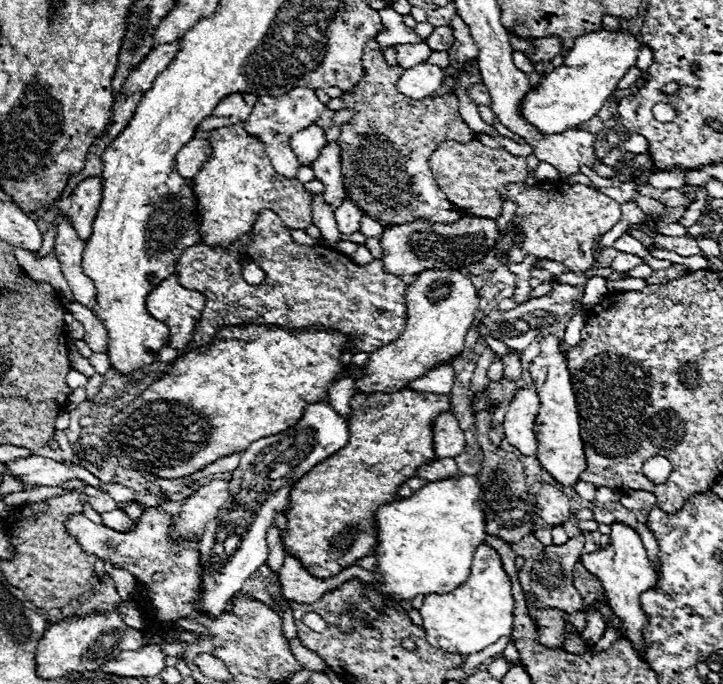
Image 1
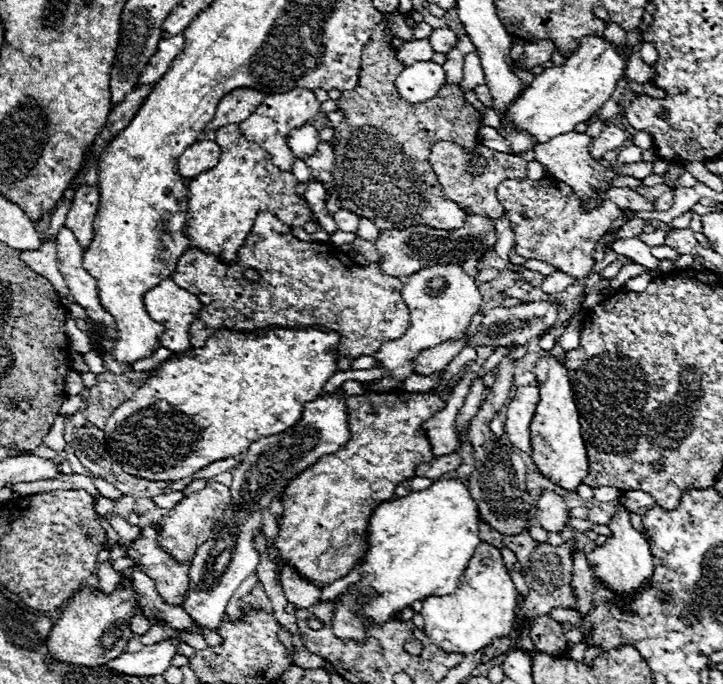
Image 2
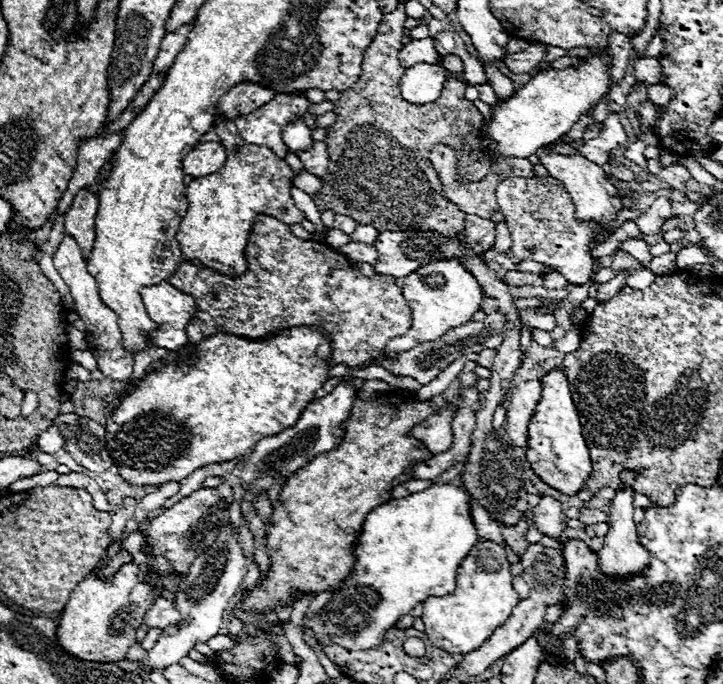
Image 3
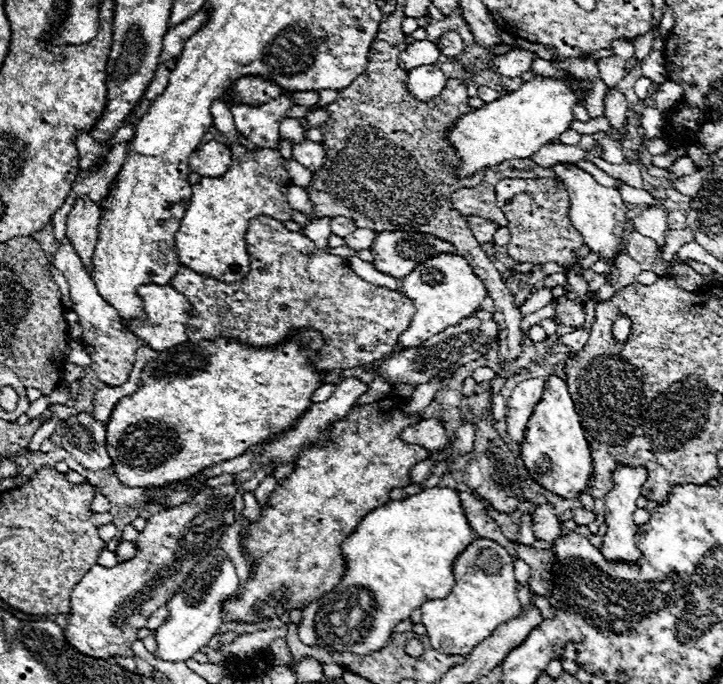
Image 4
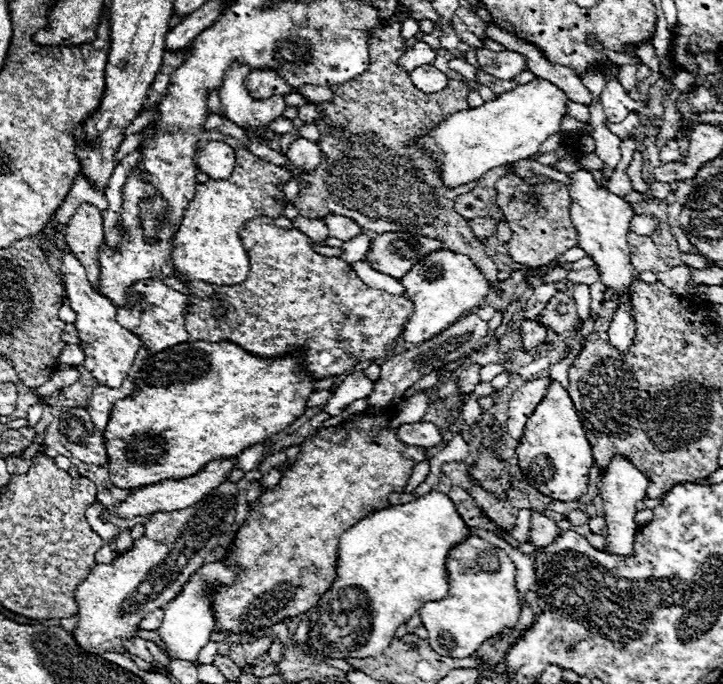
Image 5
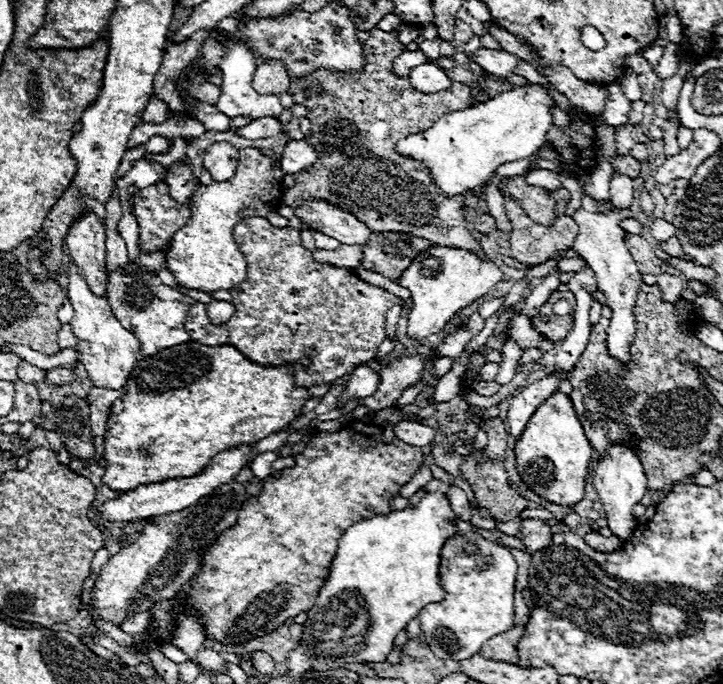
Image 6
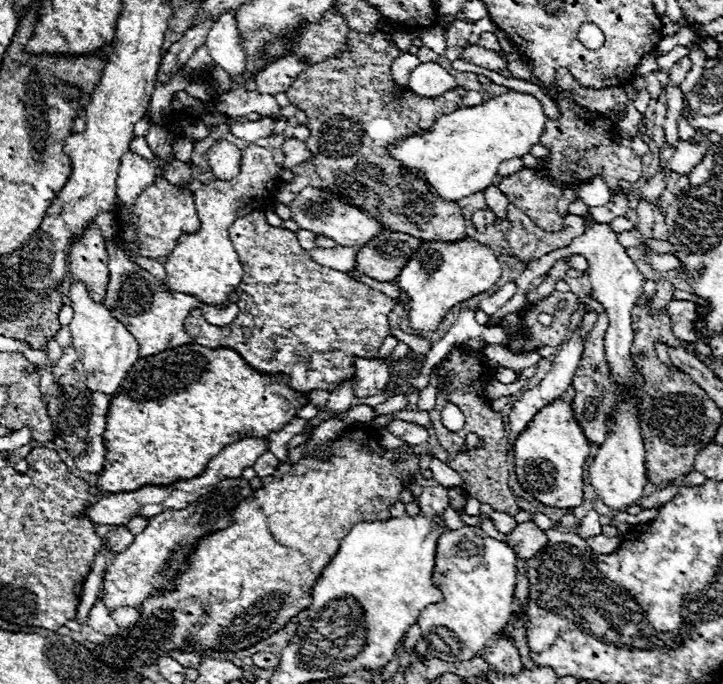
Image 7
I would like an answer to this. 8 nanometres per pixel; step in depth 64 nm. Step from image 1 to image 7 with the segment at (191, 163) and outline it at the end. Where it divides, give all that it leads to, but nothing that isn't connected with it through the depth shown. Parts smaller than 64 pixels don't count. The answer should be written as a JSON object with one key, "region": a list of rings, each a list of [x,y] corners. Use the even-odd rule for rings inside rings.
{"region":[[[220,140],[208,150],[208,164],[216,176],[216,180],[230,180],[240,172],[242,150],[232,142]]]}

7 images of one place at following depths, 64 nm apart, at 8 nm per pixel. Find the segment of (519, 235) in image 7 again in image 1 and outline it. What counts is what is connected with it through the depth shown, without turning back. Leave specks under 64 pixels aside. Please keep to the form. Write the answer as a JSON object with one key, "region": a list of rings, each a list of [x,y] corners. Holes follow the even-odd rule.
{"region":[[[538,182],[530,188],[524,184],[508,184],[502,188],[502,198],[506,196],[518,204],[516,218],[522,230],[520,250],[536,258],[562,262],[570,272],[592,268],[594,238],[608,232],[620,220],[620,204],[586,184]]]}

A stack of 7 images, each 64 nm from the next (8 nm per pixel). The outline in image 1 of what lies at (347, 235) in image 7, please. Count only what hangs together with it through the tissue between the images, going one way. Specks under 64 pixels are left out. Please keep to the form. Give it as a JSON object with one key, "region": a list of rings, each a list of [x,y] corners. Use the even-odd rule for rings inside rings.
{"region":[[[346,198],[344,204],[334,212],[336,218],[336,226],[340,234],[354,234],[360,230],[360,218],[362,218],[362,210],[358,208],[358,204],[354,204],[354,200]]]}

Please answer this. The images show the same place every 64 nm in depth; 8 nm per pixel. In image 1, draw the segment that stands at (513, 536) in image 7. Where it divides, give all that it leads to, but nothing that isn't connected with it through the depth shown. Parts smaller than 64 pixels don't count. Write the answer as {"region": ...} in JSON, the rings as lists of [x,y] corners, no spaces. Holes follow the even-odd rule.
{"region":[[[540,484],[540,490],[536,492],[536,506],[540,518],[552,526],[562,526],[570,518],[568,496],[552,484]]]}

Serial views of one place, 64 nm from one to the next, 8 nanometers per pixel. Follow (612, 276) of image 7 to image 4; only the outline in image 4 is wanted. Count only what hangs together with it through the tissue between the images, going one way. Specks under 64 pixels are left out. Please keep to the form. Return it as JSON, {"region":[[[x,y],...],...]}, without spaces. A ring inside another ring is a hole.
{"region":[[[556,162],[552,166],[554,174],[566,184],[568,196],[570,196],[570,220],[572,224],[580,230],[584,244],[590,246],[592,252],[600,252],[602,258],[610,258],[616,256],[618,246],[622,242],[624,236],[624,228],[626,228],[626,214],[628,208],[624,206],[624,200],[620,196],[620,192],[616,188],[608,188],[608,186],[600,186],[592,174],[584,172],[578,166],[566,166],[564,162]],[[618,318],[614,322],[614,336],[620,342],[624,342],[630,336],[630,320],[628,318]]]}

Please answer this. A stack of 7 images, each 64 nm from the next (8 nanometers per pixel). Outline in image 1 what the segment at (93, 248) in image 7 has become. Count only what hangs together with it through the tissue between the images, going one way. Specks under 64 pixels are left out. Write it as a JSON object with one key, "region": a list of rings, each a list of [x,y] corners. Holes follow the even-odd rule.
{"region":[[[90,176],[86,180],[82,180],[72,196],[72,206],[66,212],[74,230],[78,232],[78,236],[82,240],[88,240],[92,234],[92,222],[98,214],[100,202],[102,202],[102,178],[100,176]]]}

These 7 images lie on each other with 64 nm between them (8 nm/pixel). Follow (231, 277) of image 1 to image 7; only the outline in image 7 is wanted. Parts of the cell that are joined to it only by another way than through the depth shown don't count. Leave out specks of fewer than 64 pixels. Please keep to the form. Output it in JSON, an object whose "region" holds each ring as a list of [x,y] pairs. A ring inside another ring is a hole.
{"region":[[[252,212],[252,214],[244,216],[244,218],[238,218],[238,220],[232,224],[232,228],[230,228],[230,240],[232,240],[232,244],[234,244],[234,248],[236,248],[236,252],[238,252],[238,256],[242,258],[242,264],[244,264],[244,278],[242,278],[242,284],[238,286],[238,292],[234,292],[234,294],[238,296],[238,302],[236,302],[236,304],[238,304],[240,312],[238,312],[238,316],[232,320],[232,324],[228,324],[228,326],[214,326],[214,324],[208,324],[208,322],[206,322],[206,318],[202,316],[202,310],[200,310],[200,308],[194,308],[194,310],[190,312],[190,316],[186,318],[186,332],[190,332],[190,336],[192,336],[194,342],[198,342],[200,346],[206,346],[206,348],[232,348],[232,350],[236,350],[252,368],[258,368],[260,372],[266,372],[266,374],[286,374],[286,376],[290,378],[290,386],[292,386],[294,390],[298,390],[298,392],[304,392],[304,394],[312,392],[312,390],[316,390],[316,388],[318,388],[318,390],[328,390],[328,392],[332,392],[338,384],[342,384],[342,382],[346,382],[346,380],[350,380],[350,378],[354,376],[354,370],[356,370],[356,368],[354,368],[354,360],[356,360],[356,358],[376,358],[380,344],[382,344],[384,338],[388,336],[388,314],[390,314],[392,308],[396,306],[396,300],[394,300],[394,298],[390,298],[390,296],[386,296],[384,292],[378,292],[378,290],[374,290],[374,288],[370,288],[370,286],[366,286],[366,284],[362,284],[362,282],[350,278],[346,272],[338,272],[338,270],[332,270],[332,268],[326,268],[326,266],[316,264],[316,262],[310,258],[308,250],[300,248],[298,238],[296,238],[296,232],[286,230],[286,228],[274,228],[274,226],[270,226],[270,224],[266,222],[266,218],[264,218],[262,212]]]}

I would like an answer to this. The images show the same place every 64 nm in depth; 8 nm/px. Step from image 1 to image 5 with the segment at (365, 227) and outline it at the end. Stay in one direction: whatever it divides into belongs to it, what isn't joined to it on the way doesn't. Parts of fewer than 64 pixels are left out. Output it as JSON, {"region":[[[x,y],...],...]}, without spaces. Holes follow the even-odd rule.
{"region":[[[362,232],[354,240],[344,242],[344,246],[342,246],[344,248],[344,254],[340,258],[346,260],[348,264],[352,264],[354,260],[364,260],[366,258],[366,252],[368,252],[368,246],[370,246],[370,234],[368,232]]]}

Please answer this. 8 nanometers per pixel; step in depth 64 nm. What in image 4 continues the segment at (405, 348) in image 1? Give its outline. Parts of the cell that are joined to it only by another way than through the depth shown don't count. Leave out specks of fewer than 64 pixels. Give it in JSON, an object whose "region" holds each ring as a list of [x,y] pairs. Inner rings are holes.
{"region":[[[440,254],[418,264],[414,272],[402,278],[402,292],[412,300],[416,314],[408,330],[398,338],[400,348],[414,348],[448,326],[462,322],[466,316],[472,316],[486,298],[482,280],[472,272],[468,262],[456,254]]]}

